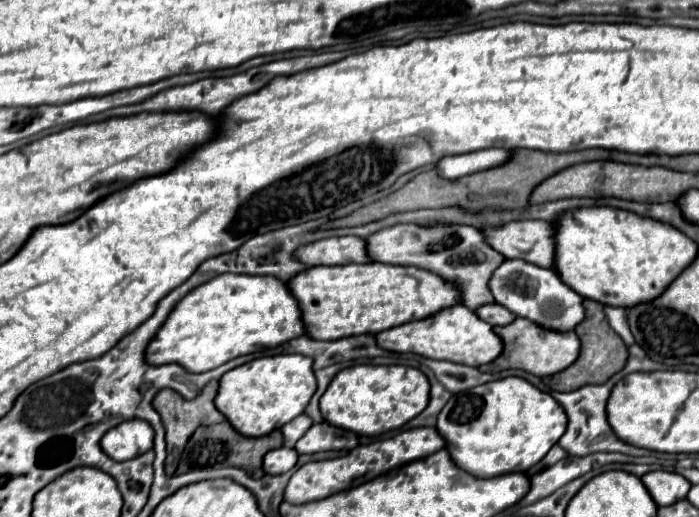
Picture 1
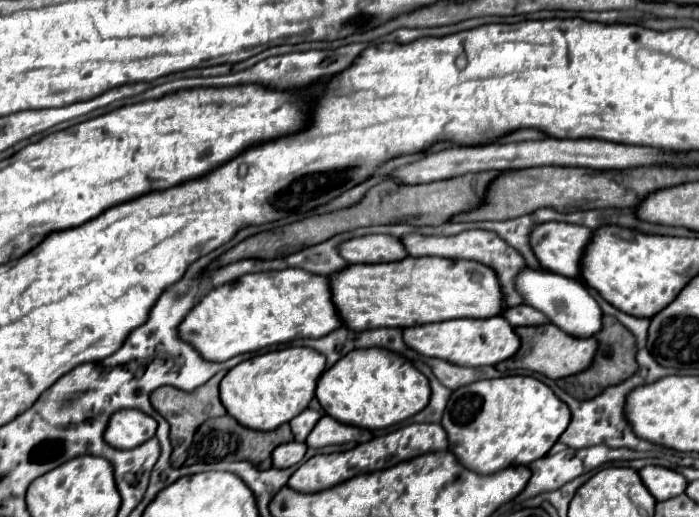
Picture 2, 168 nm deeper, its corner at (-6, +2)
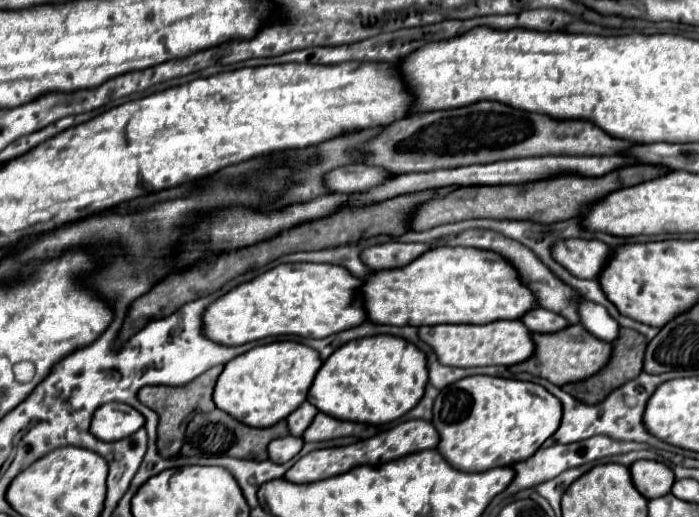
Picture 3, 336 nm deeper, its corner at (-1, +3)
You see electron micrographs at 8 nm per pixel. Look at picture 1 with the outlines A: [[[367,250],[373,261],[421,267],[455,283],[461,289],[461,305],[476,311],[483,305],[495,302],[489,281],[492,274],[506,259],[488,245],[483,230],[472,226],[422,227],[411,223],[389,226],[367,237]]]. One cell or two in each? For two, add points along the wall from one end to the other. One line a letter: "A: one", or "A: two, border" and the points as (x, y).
A: one

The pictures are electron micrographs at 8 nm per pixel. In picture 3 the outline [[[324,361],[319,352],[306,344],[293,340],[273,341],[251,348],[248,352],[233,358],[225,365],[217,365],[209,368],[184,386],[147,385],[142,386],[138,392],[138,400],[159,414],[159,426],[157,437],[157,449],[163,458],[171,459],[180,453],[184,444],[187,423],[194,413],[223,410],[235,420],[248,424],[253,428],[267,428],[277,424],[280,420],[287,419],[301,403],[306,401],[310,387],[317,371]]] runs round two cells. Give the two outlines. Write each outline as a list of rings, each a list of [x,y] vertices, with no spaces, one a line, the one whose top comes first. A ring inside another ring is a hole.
[[[283,340],[255,346],[224,365],[223,372],[218,376],[213,392],[215,407],[250,427],[272,427],[280,420],[287,419],[289,414],[292,414],[296,408],[301,406],[301,403],[306,401],[315,375],[323,364],[324,361],[321,359],[319,352],[304,343],[301,344],[301,342]]]
[[[224,365],[213,366],[184,386],[147,385],[139,389],[138,400],[141,401],[141,404],[159,414],[156,446],[159,455],[163,458],[171,459],[180,453],[184,444],[187,423],[190,422],[194,413],[207,413],[216,410],[213,392],[218,376],[223,372],[223,369]]]

